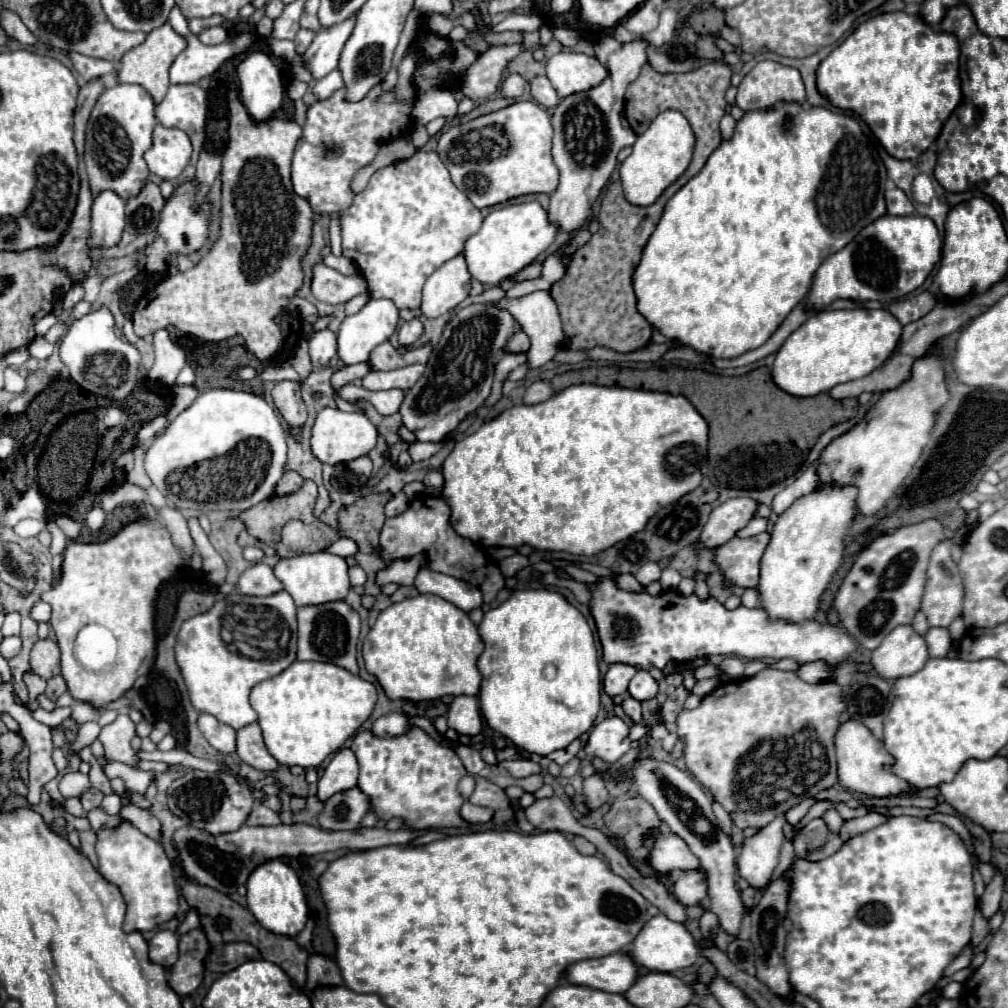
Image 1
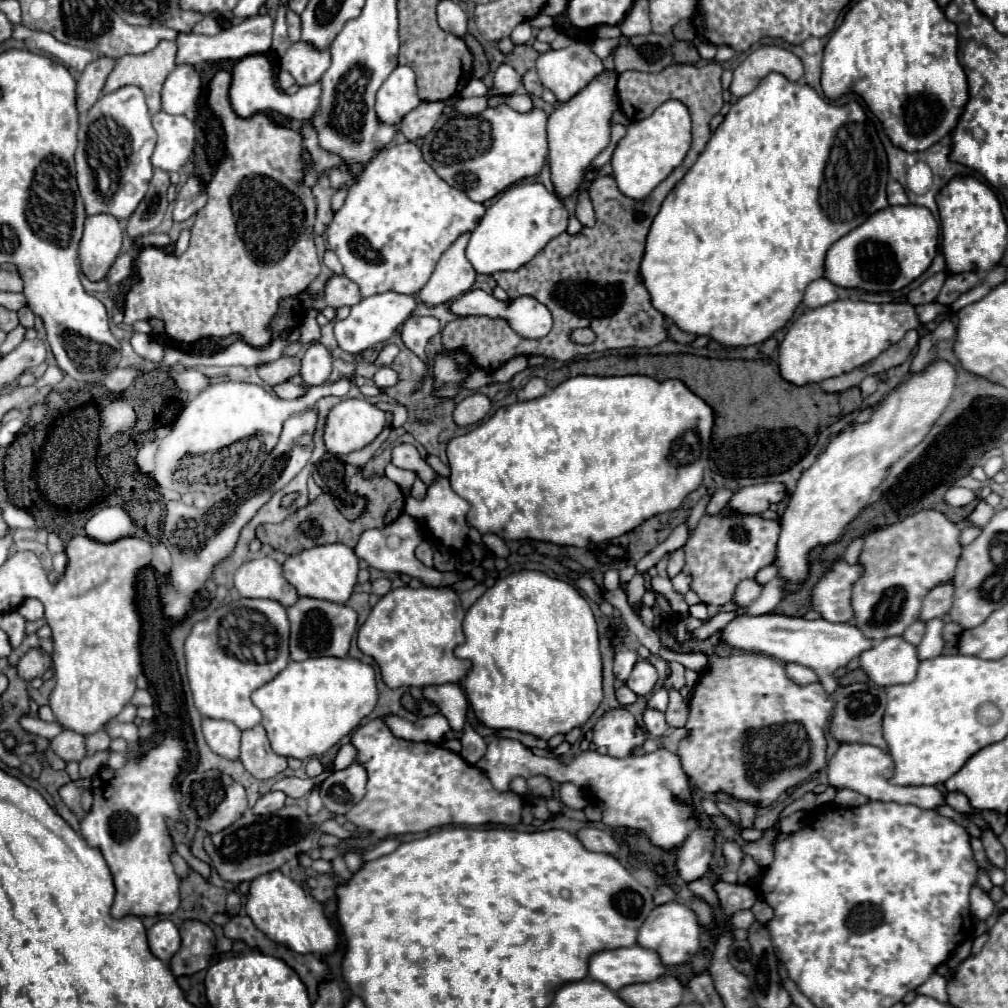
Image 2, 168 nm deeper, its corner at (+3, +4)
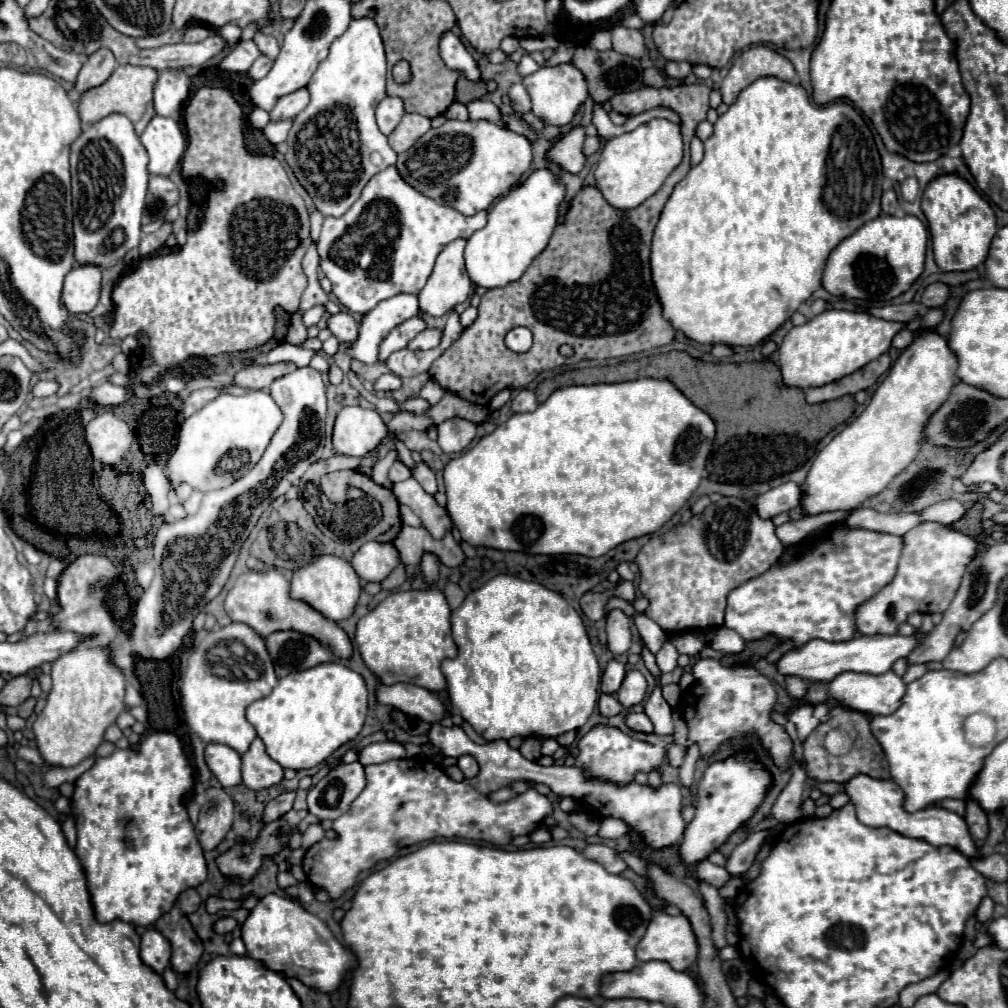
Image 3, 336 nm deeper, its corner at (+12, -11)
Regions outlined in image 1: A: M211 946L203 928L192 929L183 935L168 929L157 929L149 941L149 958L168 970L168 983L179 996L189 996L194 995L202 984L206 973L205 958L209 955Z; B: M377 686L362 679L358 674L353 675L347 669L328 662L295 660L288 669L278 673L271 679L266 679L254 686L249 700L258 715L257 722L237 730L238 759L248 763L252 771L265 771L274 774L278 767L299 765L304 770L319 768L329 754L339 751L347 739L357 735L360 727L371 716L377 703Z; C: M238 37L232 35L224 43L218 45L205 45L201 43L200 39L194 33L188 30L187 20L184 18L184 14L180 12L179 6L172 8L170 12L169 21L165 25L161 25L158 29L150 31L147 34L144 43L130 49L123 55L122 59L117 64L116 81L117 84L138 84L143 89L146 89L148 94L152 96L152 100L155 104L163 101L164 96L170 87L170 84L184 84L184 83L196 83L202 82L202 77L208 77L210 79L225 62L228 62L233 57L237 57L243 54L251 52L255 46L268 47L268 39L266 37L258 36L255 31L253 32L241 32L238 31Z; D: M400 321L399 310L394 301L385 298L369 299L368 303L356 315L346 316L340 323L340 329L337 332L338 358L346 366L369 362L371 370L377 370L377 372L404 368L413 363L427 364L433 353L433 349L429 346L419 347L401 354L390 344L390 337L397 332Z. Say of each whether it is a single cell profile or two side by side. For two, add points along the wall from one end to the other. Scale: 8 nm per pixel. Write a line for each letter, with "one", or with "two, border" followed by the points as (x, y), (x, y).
A: two, border (179, 934), (178, 955), (168, 971)
B: two, border (256, 722), (259, 724), (267, 751), (280, 765)
C: two, border (166, 22), (183, 38), (186, 44), (169, 66), (168, 79), (171, 83)
D: two, border (389, 340), (380, 342), (371, 351), (368, 358), (369, 361)

